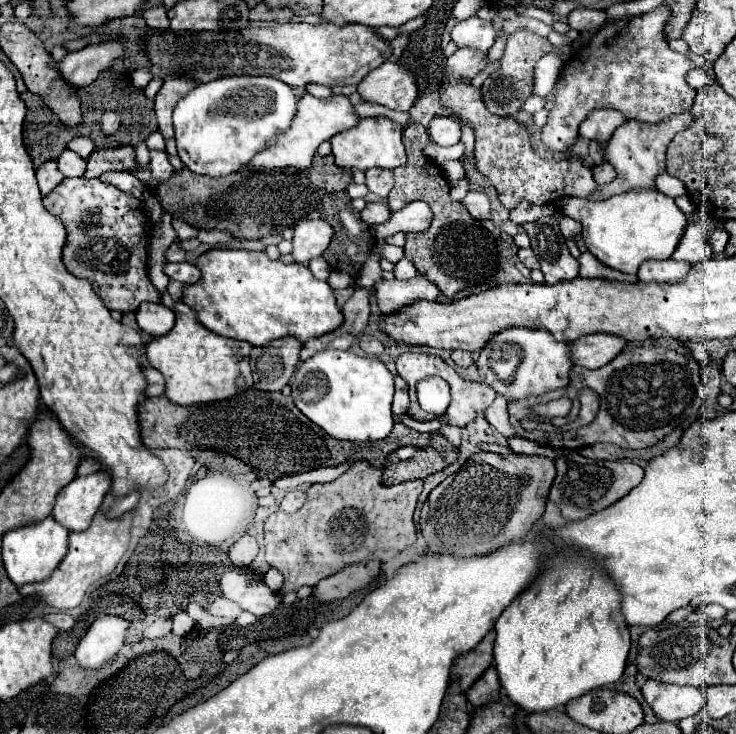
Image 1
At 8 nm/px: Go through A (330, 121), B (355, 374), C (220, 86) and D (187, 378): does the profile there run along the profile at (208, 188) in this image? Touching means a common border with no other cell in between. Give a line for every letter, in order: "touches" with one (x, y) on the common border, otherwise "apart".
A: touches (283, 169)
B: apart
C: touches (212, 176)
D: apart

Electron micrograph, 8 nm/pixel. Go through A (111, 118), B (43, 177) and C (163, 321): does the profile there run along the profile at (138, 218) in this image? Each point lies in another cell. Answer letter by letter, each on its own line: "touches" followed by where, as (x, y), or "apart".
A: apart
B: touches (54, 189)
C: touches (146, 301)

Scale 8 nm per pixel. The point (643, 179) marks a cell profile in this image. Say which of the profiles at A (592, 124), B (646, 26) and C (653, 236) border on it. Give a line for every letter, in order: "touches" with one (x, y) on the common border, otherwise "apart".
A: touches (614, 130)
B: touches (658, 121)
C: touches (620, 193)

